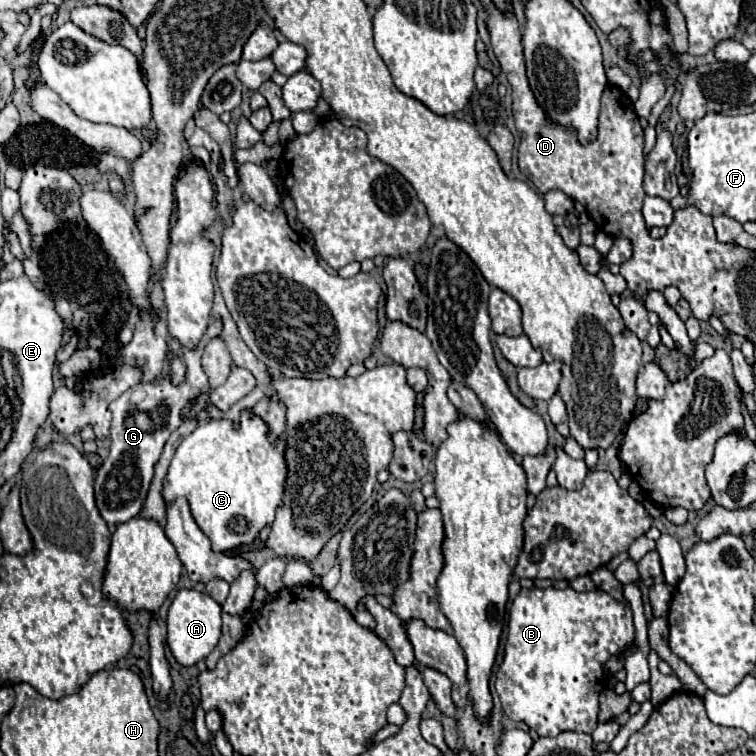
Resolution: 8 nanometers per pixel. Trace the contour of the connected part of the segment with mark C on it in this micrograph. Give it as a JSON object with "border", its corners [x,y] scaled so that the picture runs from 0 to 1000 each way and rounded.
{"border":[[[323,542],[315,561],[302,553],[272,556],[265,558],[262,566],[238,585],[217,632],[217,661],[225,664],[235,656],[246,656],[259,693],[280,717],[280,728],[299,730],[320,720],[333,720],[341,704],[360,693],[365,672],[370,672],[370,661],[376,659],[378,630],[381,616],[376,614],[376,574],[370,582],[357,585],[354,561],[349,561],[344,550],[333,548],[333,542]]]}

